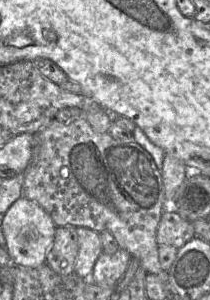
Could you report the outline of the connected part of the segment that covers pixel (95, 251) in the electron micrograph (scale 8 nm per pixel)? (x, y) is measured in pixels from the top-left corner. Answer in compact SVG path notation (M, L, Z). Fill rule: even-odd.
M77 227L78 255L74 264L74 273L90 279L94 265L103 252L100 234L86 227Z

